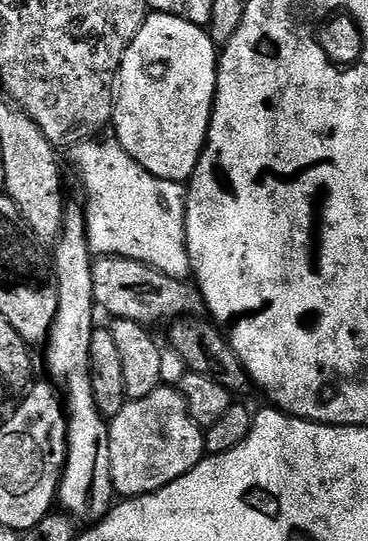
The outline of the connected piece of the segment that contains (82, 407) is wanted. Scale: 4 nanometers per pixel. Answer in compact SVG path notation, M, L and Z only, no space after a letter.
M70 200L63 211L61 236L55 242L51 260L57 274L59 307L44 342L45 365L49 368L48 380L63 398L69 423L69 450L65 456L65 470L61 472L59 505L68 516L78 522L96 523L109 514L115 504L111 479L111 443L109 421L99 411L91 387L91 335L95 328L93 313L93 262L95 254L89 248L85 206L80 200Z

